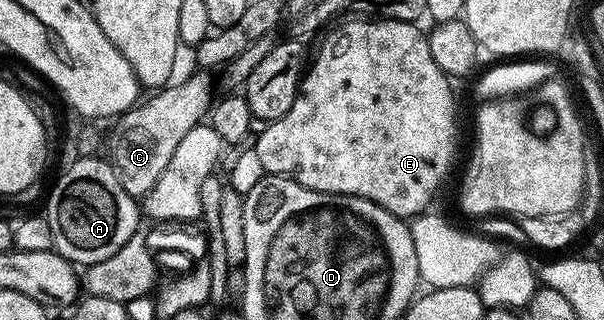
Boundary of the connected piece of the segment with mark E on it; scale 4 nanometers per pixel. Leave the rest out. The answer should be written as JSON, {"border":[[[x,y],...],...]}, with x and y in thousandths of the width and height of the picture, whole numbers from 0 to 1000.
{"border":[[[581,53],[563,69],[563,84],[550,81],[541,113],[528,134],[522,159],[522,188],[513,188],[505,231],[495,263],[495,291],[488,300],[485,328],[472,366],[444,381],[442,397],[429,422],[429,438],[419,447],[425,491],[432,491],[432,516],[444,547],[474,547],[488,559],[520,597],[546,609],[583,609],[618,628],[631,641],[644,666],[674,691],[682,678],[702,669],[720,609],[720,594],[733,572],[740,531],[747,522],[747,494],[753,484],[753,297],[747,288],[748,250],[724,216],[724,191],[717,191],[717,166],[710,166],[710,128],[699,81],[685,72],[666,72],[649,59],[624,59],[616,66],[608,53]]]}

